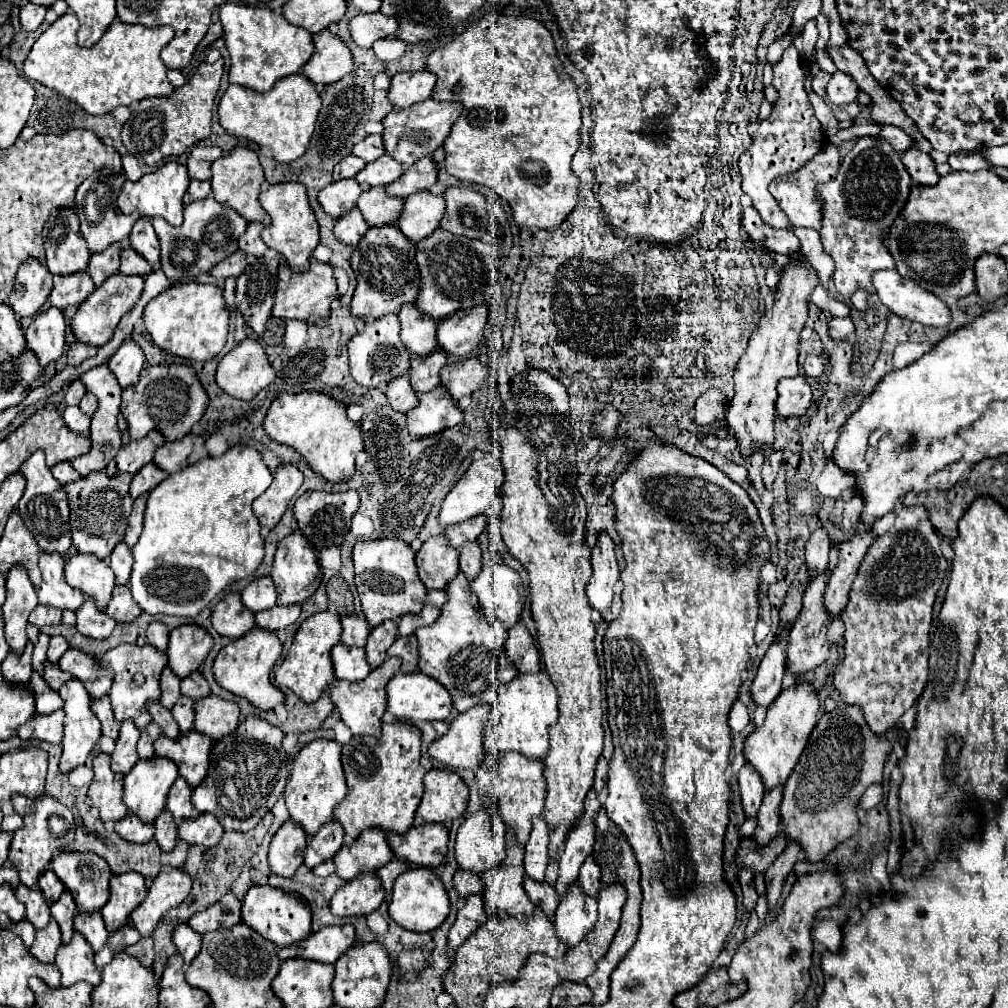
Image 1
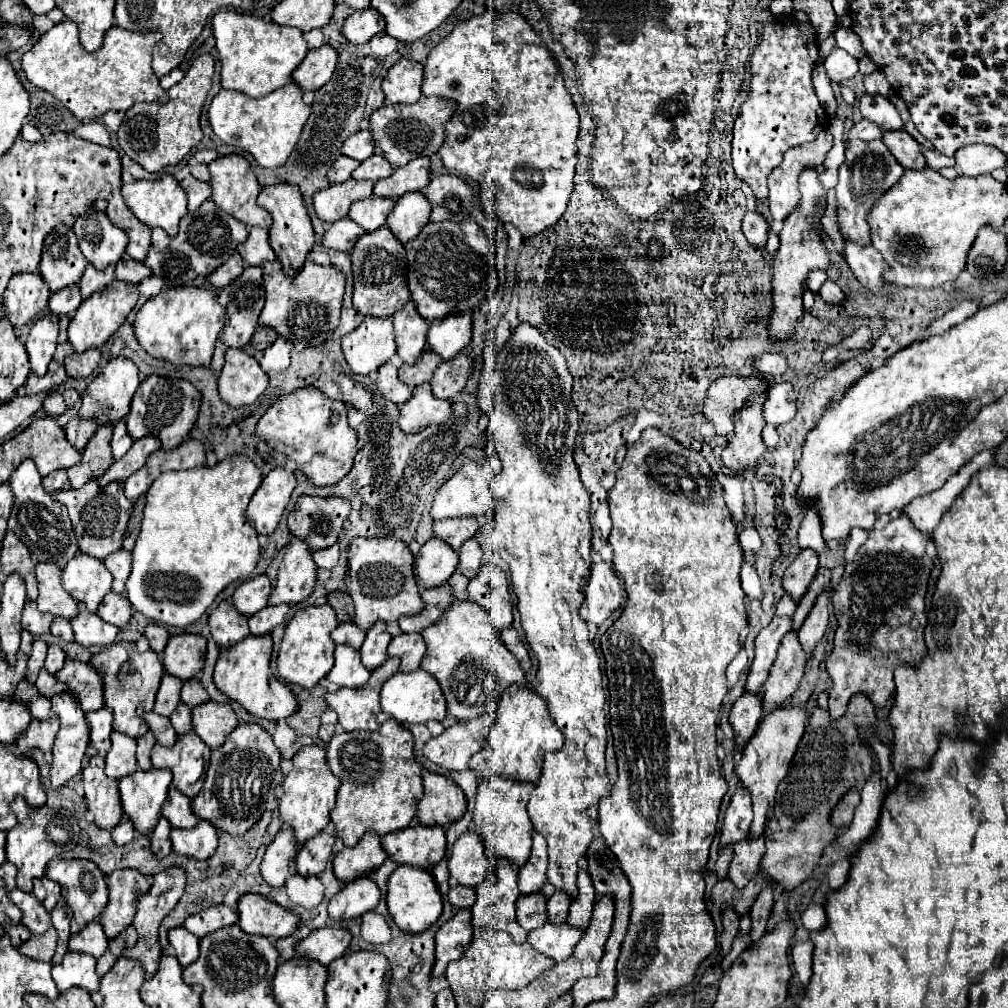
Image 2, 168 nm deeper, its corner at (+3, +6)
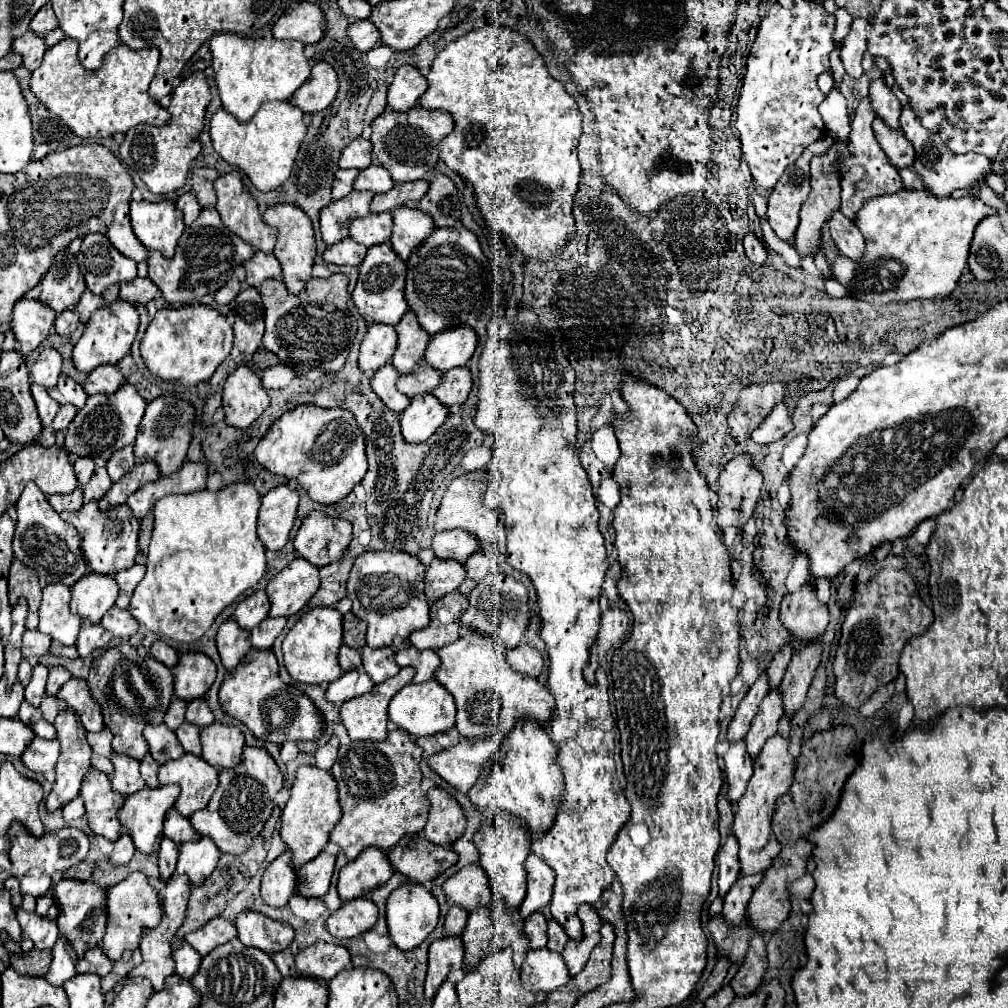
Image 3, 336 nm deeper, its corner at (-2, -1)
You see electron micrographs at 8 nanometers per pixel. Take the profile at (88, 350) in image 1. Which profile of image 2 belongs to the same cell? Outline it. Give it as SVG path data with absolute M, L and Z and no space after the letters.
M88 349L84 353L70 353L64 359L68 377L88 377L100 363L100 349Z

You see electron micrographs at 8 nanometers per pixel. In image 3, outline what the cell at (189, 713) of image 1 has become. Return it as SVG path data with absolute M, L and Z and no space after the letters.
M183 722L175 734L177 734L181 746L185 748L185 752L191 752L191 754L195 754L195 756L201 756L199 728L195 728L195 724L187 724L187 722Z

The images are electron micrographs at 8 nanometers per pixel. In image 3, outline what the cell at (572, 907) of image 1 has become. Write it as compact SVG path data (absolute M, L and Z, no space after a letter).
M547 948L529 950L521 966L521 982L529 992L553 992L569 982L567 966L561 954L547 952Z

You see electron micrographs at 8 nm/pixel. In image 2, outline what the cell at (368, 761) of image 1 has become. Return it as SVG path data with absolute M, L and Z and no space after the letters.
M386 719L378 731L334 735L326 753L332 773L342 781L330 819L344 845L356 845L366 831L386 835L410 825L422 799L422 777L414 757L414 739L406 725Z

